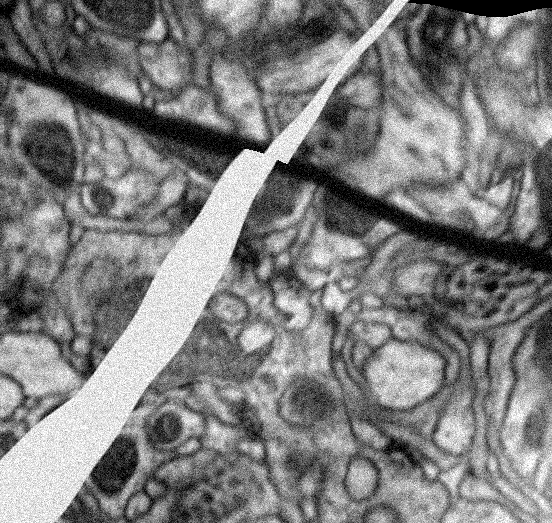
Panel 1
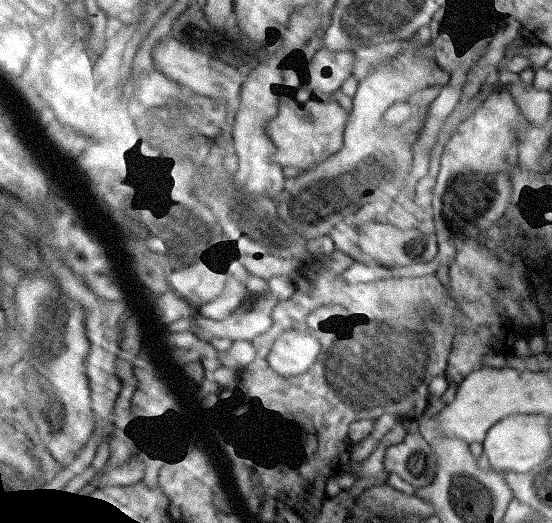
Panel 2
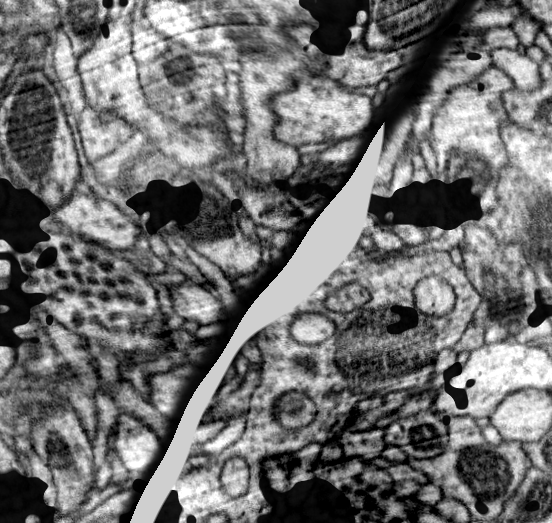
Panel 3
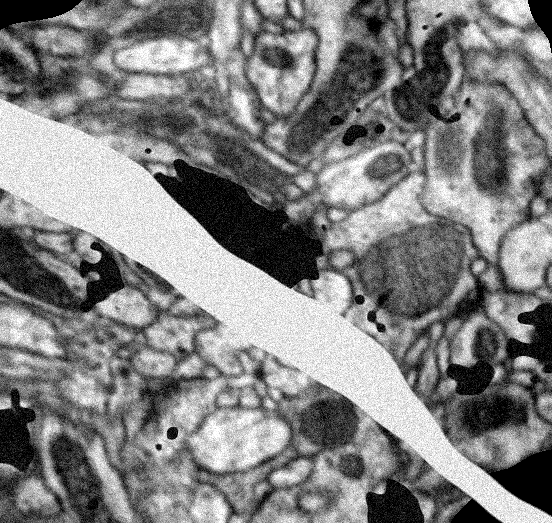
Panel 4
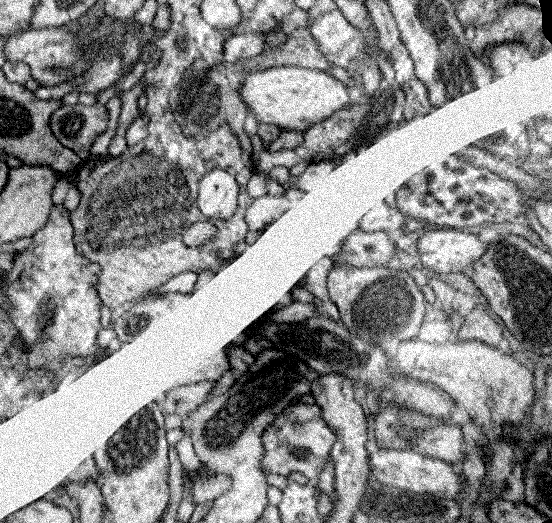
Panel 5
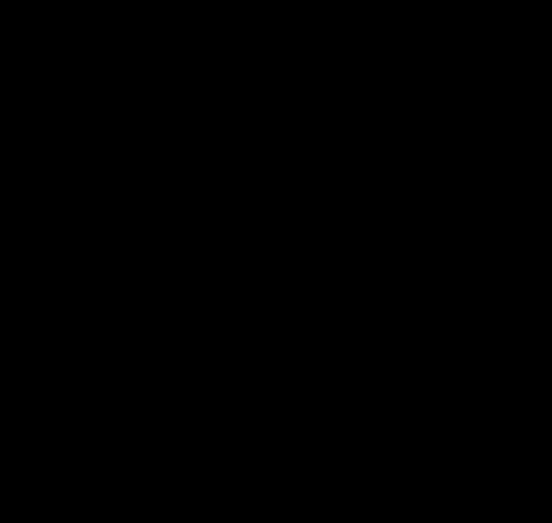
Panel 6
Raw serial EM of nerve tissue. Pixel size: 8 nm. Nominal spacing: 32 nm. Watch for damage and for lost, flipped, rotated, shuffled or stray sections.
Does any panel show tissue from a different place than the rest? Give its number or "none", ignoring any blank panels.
none

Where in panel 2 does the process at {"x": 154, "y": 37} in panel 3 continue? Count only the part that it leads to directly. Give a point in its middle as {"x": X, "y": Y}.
{"x": 154, "y": 90}

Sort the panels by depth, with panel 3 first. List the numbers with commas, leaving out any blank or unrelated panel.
3, 1, 2, 5, 4

